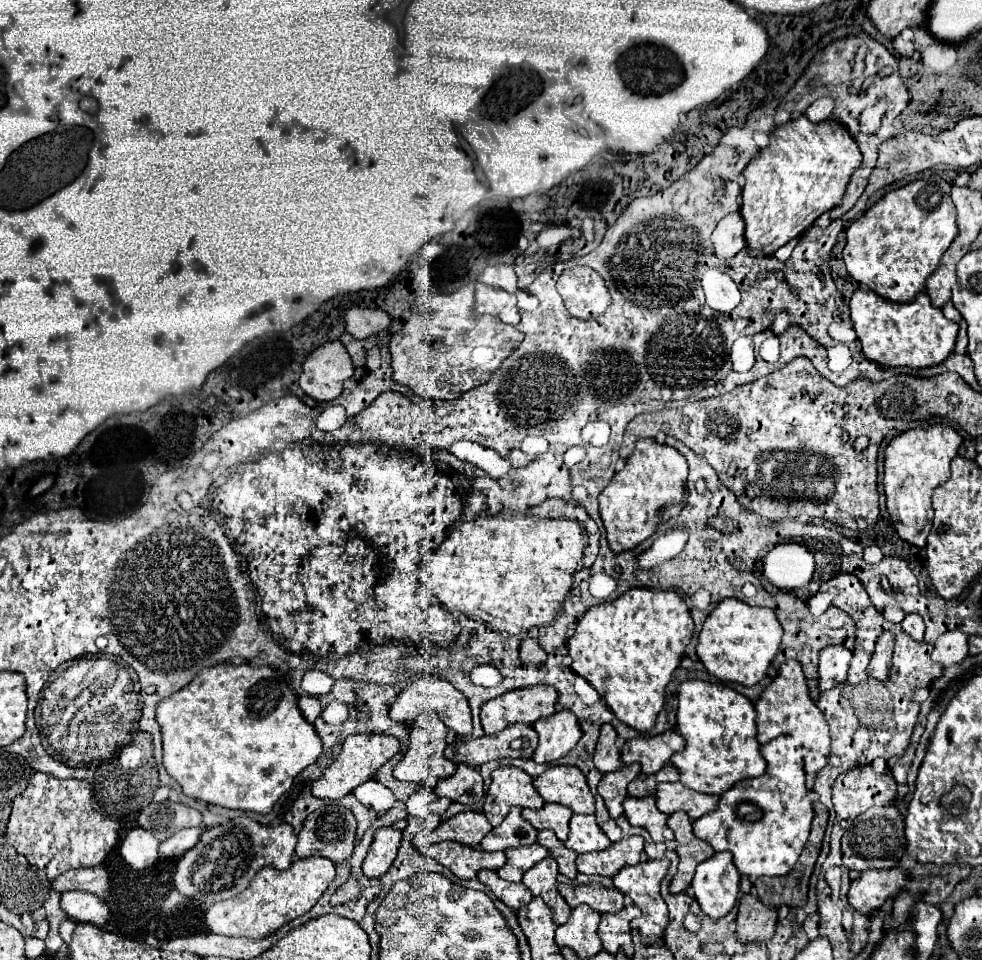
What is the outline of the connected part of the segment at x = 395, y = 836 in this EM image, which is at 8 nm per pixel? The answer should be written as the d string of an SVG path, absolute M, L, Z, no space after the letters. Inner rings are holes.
M378 828L374 834L374 840L368 848L368 854L362 862L362 872L368 878L380 878L386 874L386 870L392 866L398 846L400 846L402 832L394 828Z

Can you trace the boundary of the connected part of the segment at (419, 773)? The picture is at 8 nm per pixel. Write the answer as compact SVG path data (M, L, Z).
M424 712L420 718L416 718L414 724L412 724L412 730L410 730L408 750L406 750L404 758L392 770L394 778L402 780L402 782L422 784L428 778L440 780L440 778L452 776L452 772L456 772L456 764L452 764L450 760L446 760L446 756L444 756L446 734L448 734L448 728L444 728L444 722L434 712Z

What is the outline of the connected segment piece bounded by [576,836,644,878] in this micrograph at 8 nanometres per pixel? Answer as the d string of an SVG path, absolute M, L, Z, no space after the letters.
M630 836L630 838L624 838L620 842L610 844L606 850L592 852L592 854L580 854L576 858L576 866L578 866L580 874L612 878L624 866L638 864L642 848L644 848L644 838Z

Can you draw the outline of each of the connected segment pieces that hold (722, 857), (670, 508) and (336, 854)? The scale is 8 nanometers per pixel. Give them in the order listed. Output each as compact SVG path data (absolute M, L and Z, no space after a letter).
M718 852L696 868L692 888L702 912L710 918L726 916L740 892L740 874L732 864L730 852Z
M652 438L638 440L634 452L626 460L626 466L612 476L610 484L598 496L600 518L604 522L610 548L616 554L632 550L650 538L662 522L676 518L686 506L686 478L688 464L676 448L658 444Z
M330 804L316 812L312 812L302 830L298 832L298 844L296 844L296 856L298 858L310 858L310 856L324 856L332 862L344 862L354 852L354 840L356 840L356 820L348 808Z

